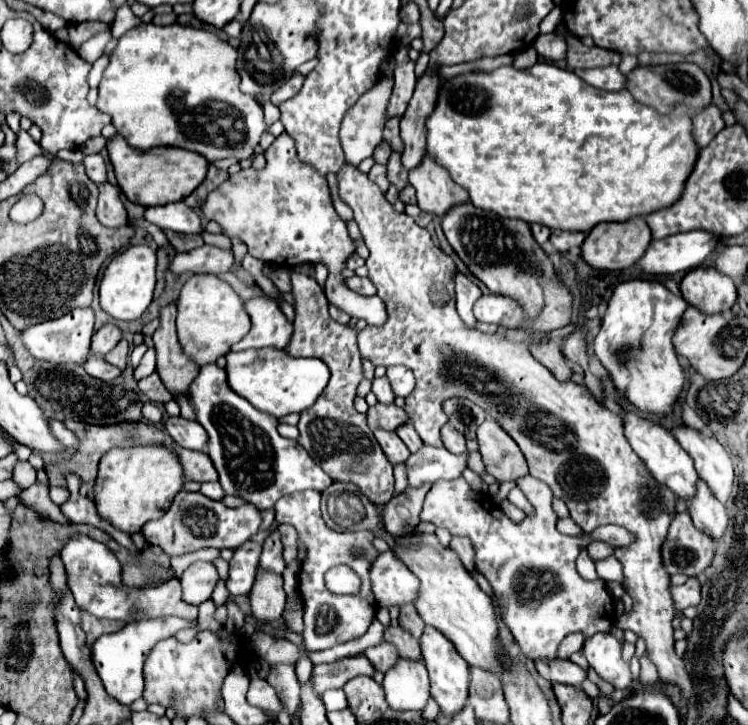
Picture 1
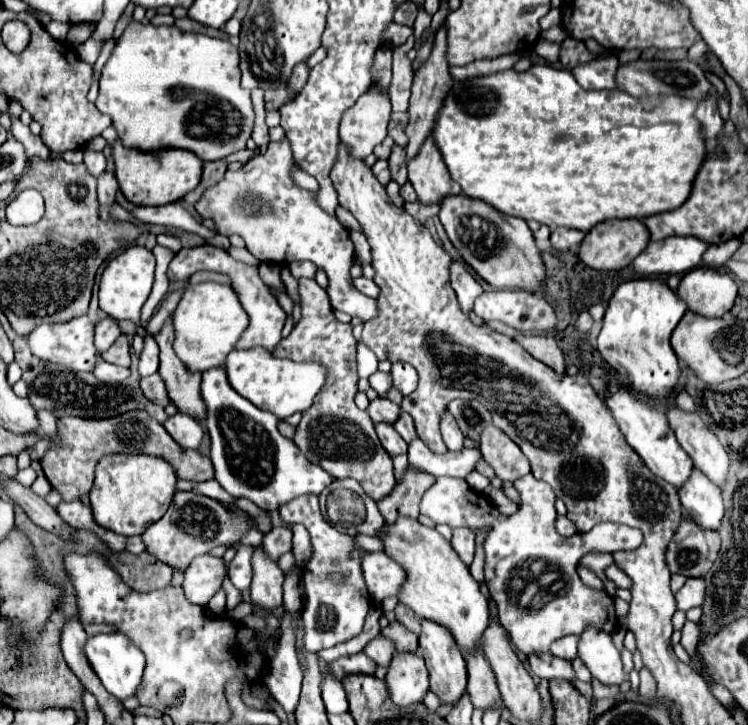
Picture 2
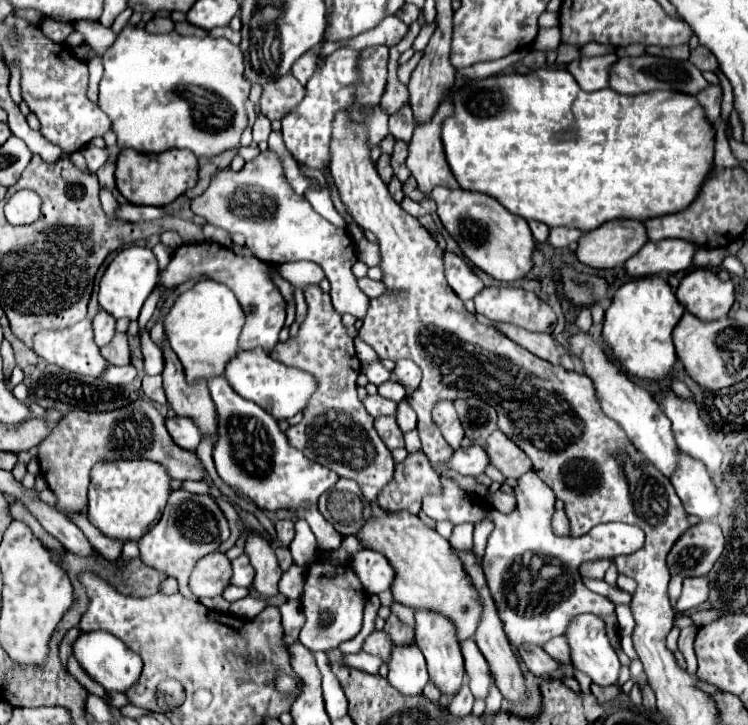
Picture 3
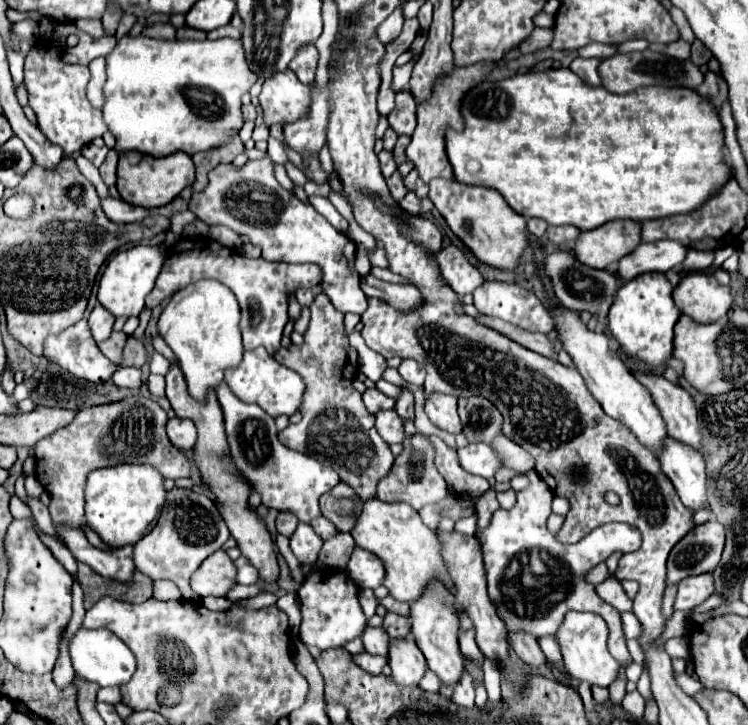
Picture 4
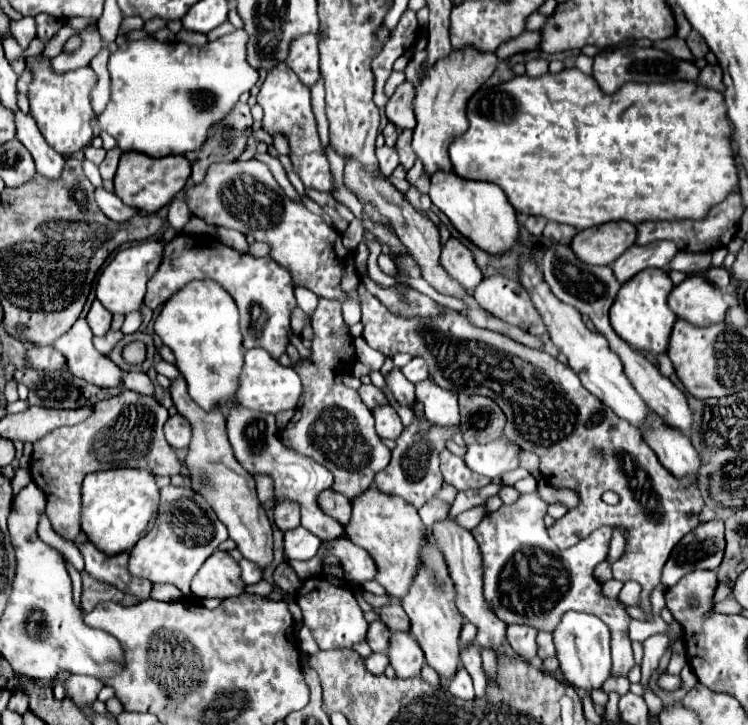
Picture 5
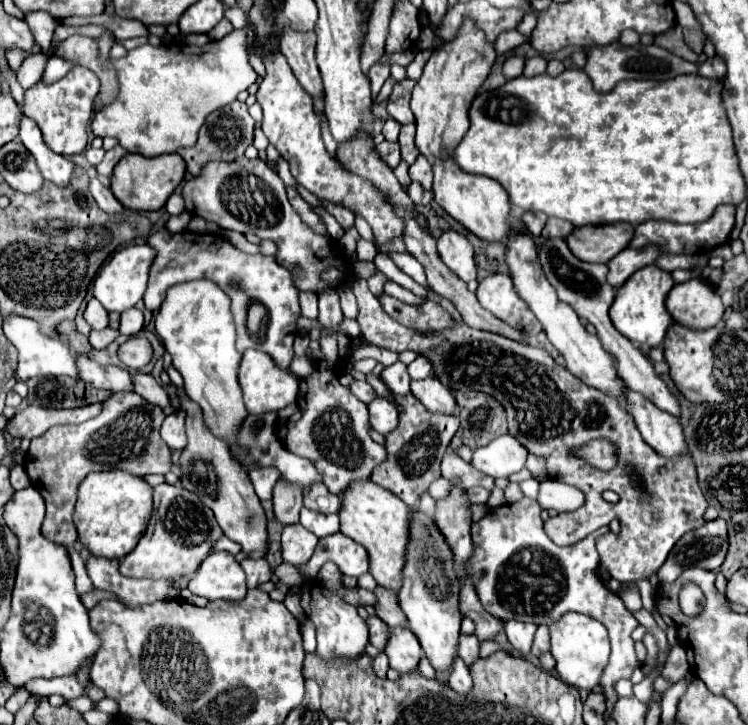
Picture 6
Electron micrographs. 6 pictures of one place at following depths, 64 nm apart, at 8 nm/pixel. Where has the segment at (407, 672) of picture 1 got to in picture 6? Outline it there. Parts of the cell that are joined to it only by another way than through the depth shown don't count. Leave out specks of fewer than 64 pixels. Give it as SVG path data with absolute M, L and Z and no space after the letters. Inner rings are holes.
M406 626L392 628L388 644L384 648L384 654L390 660L390 668L398 670L400 674L416 670L420 658L424 656L418 638Z

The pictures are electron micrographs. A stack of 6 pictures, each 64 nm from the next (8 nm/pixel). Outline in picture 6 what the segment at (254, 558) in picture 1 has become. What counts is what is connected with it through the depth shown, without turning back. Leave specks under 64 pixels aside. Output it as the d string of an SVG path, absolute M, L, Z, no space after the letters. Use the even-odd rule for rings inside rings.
M260 558L260 560L244 560L242 564L242 570L246 572L246 582L248 582L248 588L258 588L260 584L268 582L272 578L272 570L270 570L270 564L266 562L266 558Z

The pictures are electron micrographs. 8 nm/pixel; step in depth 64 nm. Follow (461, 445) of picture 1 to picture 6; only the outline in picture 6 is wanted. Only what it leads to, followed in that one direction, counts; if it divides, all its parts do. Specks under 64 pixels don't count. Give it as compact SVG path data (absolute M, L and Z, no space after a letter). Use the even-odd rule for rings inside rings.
M428 376L424 380L412 380L410 392L428 408L444 414L454 414L456 410L456 400L450 394L450 390L440 384L436 376Z

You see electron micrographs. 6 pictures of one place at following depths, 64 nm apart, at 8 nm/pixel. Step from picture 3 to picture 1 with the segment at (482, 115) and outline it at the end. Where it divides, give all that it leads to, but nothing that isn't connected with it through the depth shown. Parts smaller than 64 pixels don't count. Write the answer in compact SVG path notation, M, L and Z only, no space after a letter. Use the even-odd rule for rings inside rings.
M538 62L528 70L516 70L514 66L502 66L494 72L470 72L462 74L450 80L444 80L440 86L438 102L434 112L430 114L428 122L428 154L440 162L450 174L450 178L460 184L468 194L474 206L496 212L506 218L518 218L528 224L544 224L548 228L564 228L564 230L578 230L578 232L590 232L600 222L624 222L634 216L648 216L660 208L668 208L674 204L682 192L684 184L698 160L698 144L692 138L692 120L688 116L688 108L684 104L676 104L674 110L666 116L658 114L652 106L636 102L628 90L618 90L618 92L604 92L596 88L588 88L586 84L580 84L580 78L570 72L562 70L554 64Z

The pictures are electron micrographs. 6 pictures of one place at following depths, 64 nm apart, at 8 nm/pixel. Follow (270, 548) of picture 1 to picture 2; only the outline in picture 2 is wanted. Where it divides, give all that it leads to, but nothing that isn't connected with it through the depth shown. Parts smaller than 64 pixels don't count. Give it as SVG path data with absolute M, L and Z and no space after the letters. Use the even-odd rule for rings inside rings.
M282 524L282 526L276 526L272 528L266 536L264 536L264 552L272 558L272 560L278 560L282 556L282 552L288 552L292 548L292 528Z

